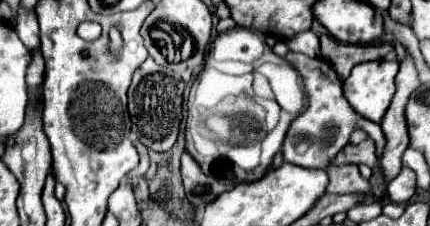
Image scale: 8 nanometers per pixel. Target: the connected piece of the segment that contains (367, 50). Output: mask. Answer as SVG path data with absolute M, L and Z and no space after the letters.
M327 34L319 36L321 40L321 56L333 66L333 70L345 80L355 64L369 62L369 60L381 60L391 50L391 44L379 42L379 44L343 44Z

